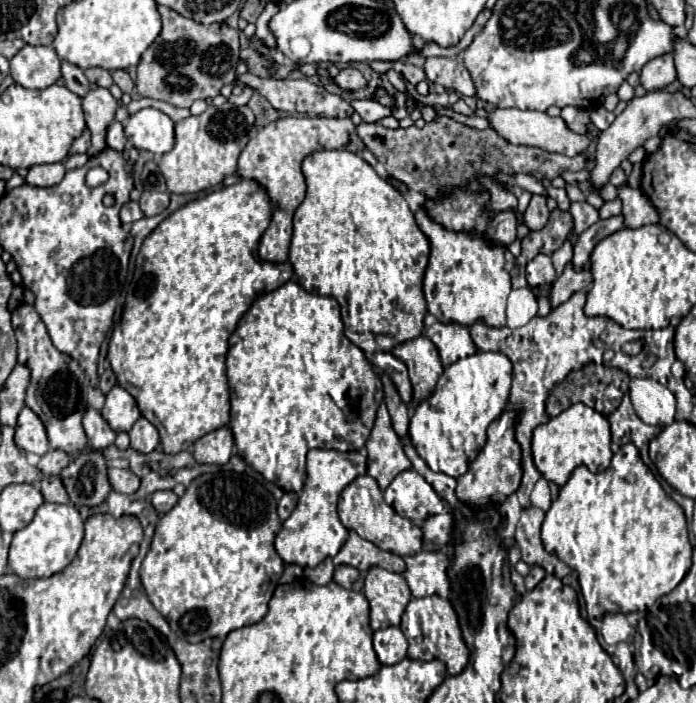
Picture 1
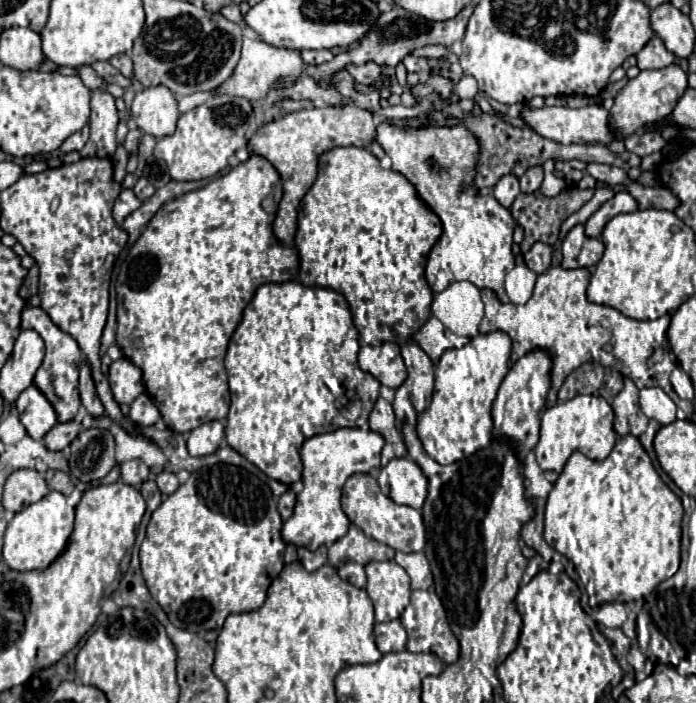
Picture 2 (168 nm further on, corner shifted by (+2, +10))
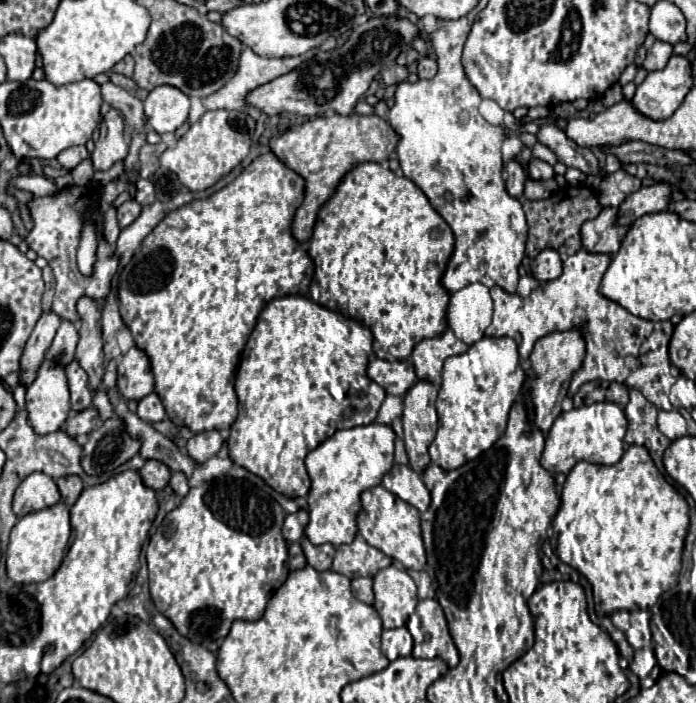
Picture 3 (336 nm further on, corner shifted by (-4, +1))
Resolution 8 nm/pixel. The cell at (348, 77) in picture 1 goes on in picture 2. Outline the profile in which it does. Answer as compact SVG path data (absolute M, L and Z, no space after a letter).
M368 62L368 64L362 64L362 66L348 64L346 70L352 74L352 78L356 82L362 82L362 84L374 84L382 76L382 68L380 68L380 74L378 74L378 64L374 64L374 62Z

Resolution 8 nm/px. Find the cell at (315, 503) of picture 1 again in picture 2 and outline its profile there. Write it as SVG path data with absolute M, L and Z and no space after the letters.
M340 428L308 438L300 448L300 456L304 462L304 488L298 492L292 516L282 526L282 540L286 544L316 550L318 546L330 546L332 542L342 538L350 526L350 520L340 508L342 486L346 478L356 472L370 472L372 468L380 468L382 446L384 438L380 434L362 428Z

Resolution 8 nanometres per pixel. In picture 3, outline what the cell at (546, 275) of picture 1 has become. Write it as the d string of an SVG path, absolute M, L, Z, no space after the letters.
M544 249L536 255L534 263L532 263L532 271L534 277L538 281L550 281L562 275L562 261L556 249Z

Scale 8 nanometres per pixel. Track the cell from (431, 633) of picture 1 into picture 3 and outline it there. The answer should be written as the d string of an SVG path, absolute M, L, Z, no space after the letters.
M422 599L406 626L416 644L412 651L414 657L440 657L448 667L458 665L458 649L448 633L444 611L436 599Z

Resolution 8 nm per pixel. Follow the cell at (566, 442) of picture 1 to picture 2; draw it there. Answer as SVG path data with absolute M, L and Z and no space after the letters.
M574 396L572 400L548 408L540 418L540 440L534 448L540 468L562 472L566 460L576 450L592 460L604 460L612 452L616 442L612 422L614 412L602 396Z

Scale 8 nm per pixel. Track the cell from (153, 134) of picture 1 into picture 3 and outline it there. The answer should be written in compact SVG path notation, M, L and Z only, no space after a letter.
M160 85L144 99L144 111L152 129L158 133L174 133L188 119L190 97L172 85Z

